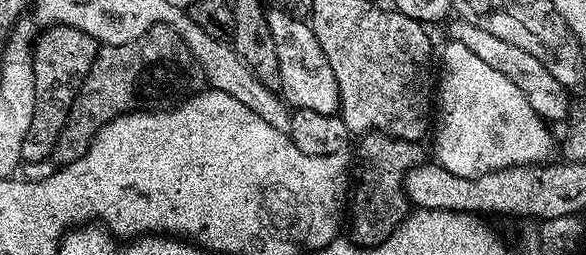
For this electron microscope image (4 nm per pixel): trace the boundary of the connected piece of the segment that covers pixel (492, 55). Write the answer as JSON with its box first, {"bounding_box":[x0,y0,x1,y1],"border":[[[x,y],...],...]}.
{"bounding_box":[448,18,570,121],"border":[[[455,18],[453,22],[450,34],[448,34],[449,38],[463,44],[467,49],[472,49],[481,60],[492,65],[497,72],[504,73],[504,76],[508,77],[512,84],[520,89],[520,92],[524,93],[528,104],[532,105],[532,109],[540,118],[552,121],[552,119],[562,119],[569,113],[570,99],[566,96],[569,95],[567,88],[562,87],[560,81],[556,81],[556,77],[552,77],[552,73],[548,73],[548,69],[544,69],[544,65],[536,61],[536,57],[524,53],[524,49],[516,49],[516,45],[508,45],[508,41],[500,41],[500,37],[495,37],[492,33],[487,33],[468,21]]]}

